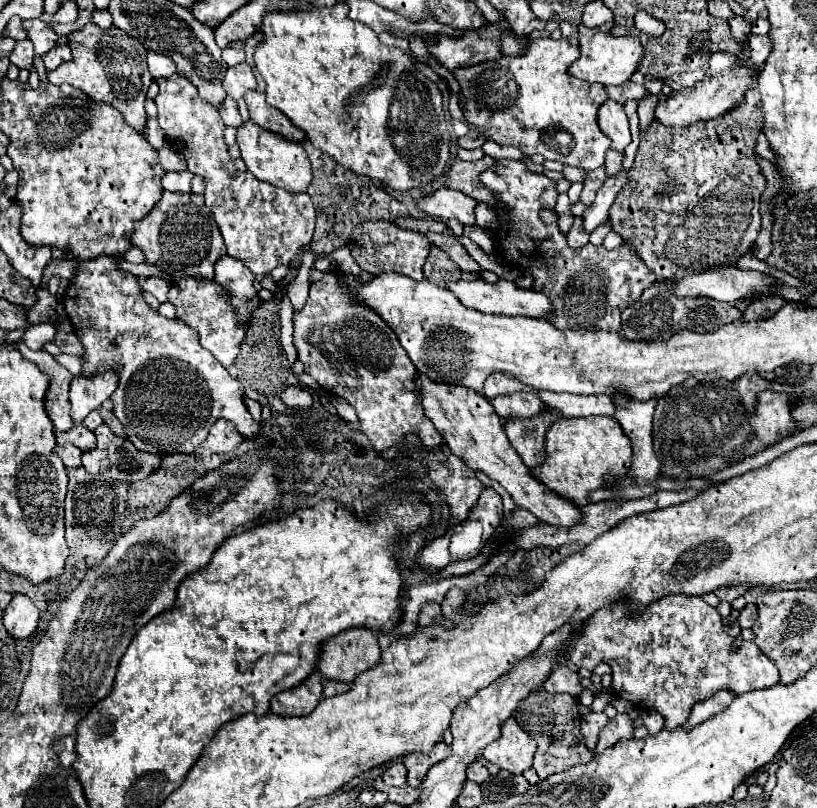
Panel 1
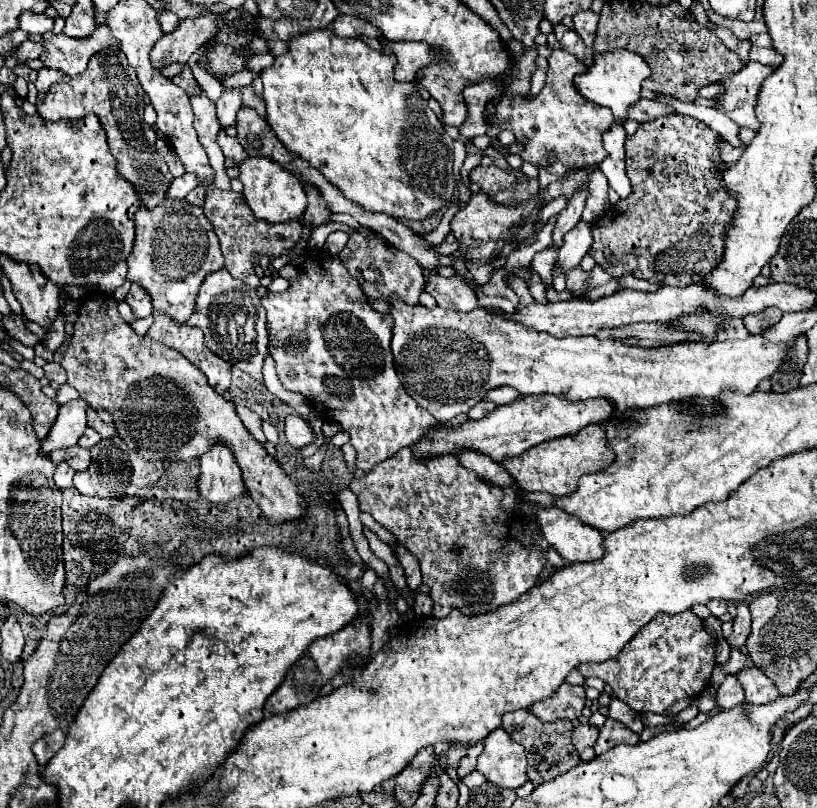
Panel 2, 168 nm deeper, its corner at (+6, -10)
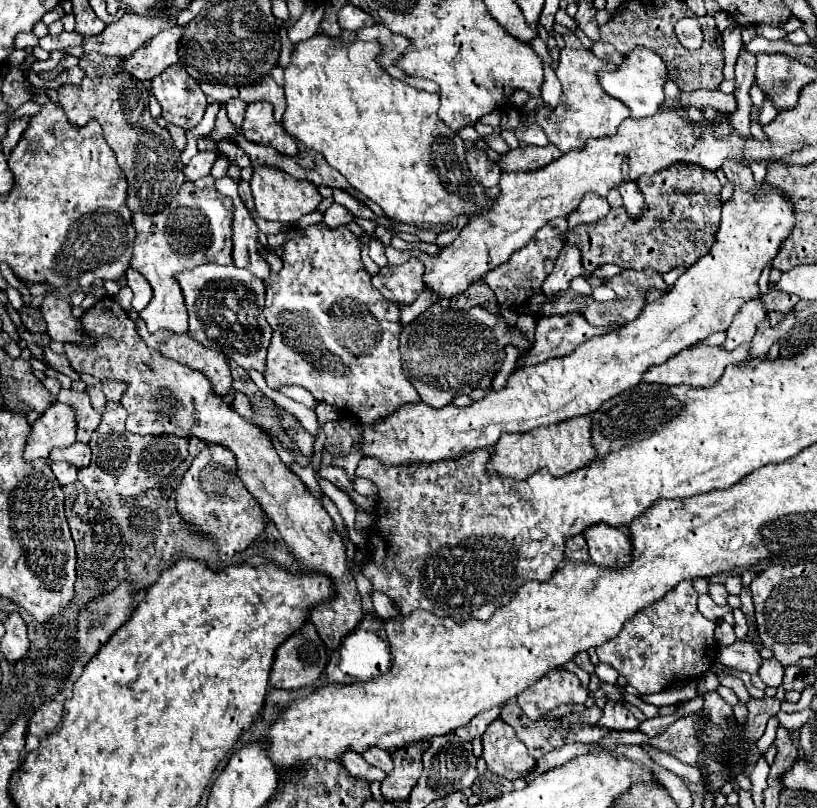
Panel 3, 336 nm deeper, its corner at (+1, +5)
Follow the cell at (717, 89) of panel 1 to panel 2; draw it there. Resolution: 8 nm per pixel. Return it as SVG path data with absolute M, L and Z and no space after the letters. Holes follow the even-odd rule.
M749 62L743 70L739 70L737 74L729 74L725 76L723 80L719 80L719 84L723 86L723 94L715 96L715 110L723 112L725 116L729 116L739 128L751 128L751 130L757 130L759 128L759 122L755 118L755 104L757 104L757 92L759 92L759 86L761 82L773 72L773 66L763 66L759 62Z

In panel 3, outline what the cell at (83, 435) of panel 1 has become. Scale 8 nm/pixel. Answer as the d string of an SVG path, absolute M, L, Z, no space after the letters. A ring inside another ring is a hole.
M74 443L68 449L54 449L50 453L50 461L66 461L74 467L86 467L90 463L90 447L86 443Z

